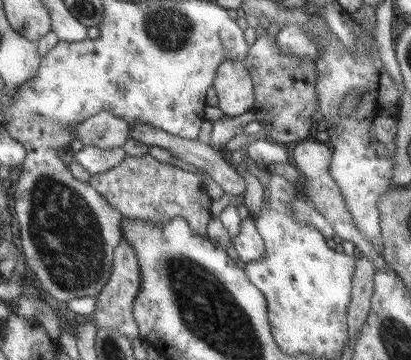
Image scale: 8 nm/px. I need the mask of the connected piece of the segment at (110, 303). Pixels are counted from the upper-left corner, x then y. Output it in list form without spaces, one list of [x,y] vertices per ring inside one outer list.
[[[121,239],[119,245],[113,249],[109,279],[99,291],[99,295],[95,295],[97,301],[91,319],[97,325],[97,329],[115,329],[115,333],[125,337],[127,341],[139,339],[141,331],[137,327],[137,321],[133,319],[133,301],[137,299],[139,291],[141,291],[141,269],[137,269],[137,253],[133,253],[133,249]]]

